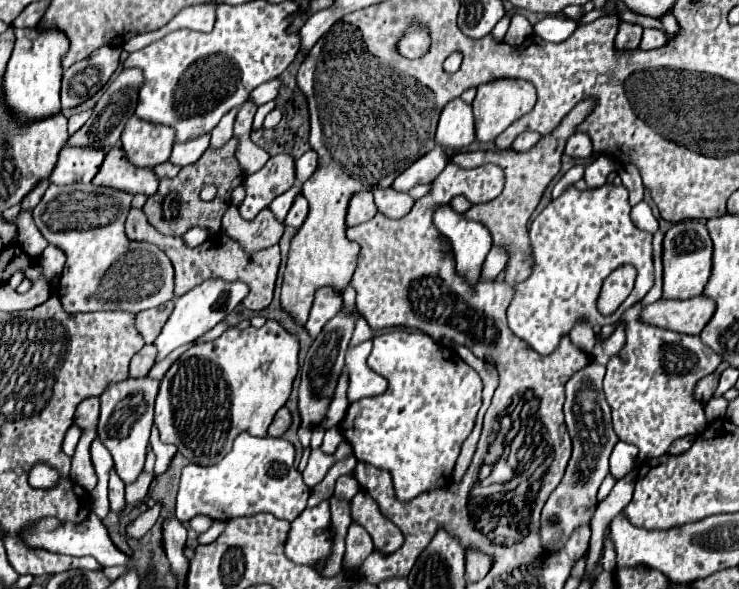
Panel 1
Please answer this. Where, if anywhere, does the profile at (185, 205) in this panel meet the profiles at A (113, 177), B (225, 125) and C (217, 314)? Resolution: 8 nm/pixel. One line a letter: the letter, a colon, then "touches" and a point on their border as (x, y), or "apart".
A: touches (156, 190)
B: touches (221, 145)
C: apart

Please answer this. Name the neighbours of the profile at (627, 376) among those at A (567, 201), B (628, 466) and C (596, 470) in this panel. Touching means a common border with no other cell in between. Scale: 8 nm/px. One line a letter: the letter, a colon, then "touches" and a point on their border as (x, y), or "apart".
A: touches (626, 309)
B: touches (634, 445)
C: touches (608, 404)

